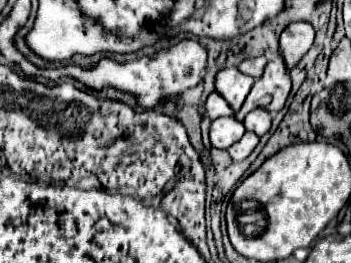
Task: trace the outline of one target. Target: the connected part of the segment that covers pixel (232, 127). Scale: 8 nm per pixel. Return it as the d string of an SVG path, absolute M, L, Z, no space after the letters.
M219 117L211 123L209 129L209 141L215 149L229 149L233 143L237 143L245 133L245 127L235 117Z

